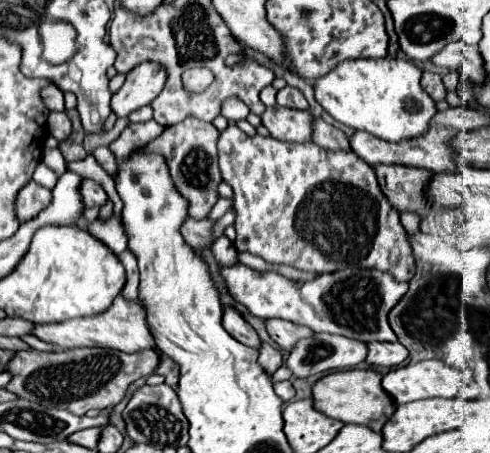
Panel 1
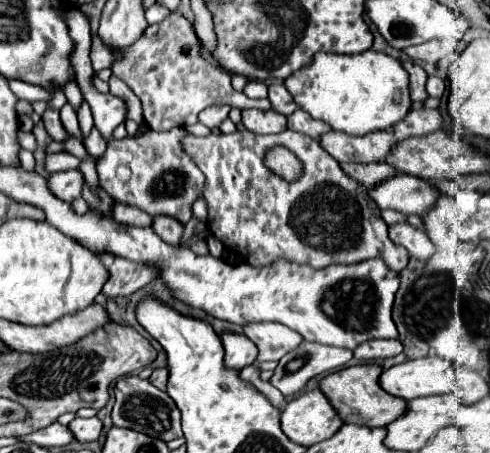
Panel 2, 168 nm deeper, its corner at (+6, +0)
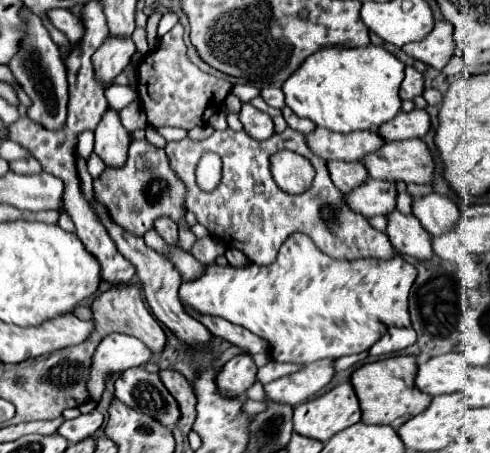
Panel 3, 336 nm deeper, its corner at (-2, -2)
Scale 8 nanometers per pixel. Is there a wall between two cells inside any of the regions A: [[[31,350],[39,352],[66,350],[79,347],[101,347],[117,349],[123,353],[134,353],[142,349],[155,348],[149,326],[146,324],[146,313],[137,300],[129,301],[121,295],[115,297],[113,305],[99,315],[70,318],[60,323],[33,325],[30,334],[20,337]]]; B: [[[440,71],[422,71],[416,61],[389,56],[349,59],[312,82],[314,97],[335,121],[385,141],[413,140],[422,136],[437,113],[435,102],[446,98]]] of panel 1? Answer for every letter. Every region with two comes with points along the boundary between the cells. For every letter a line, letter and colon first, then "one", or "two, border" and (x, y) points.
A: two, border (30, 333), (48, 342), (55, 348)
B: two, border (423, 71), (420, 78), (421, 87), (435, 101)

